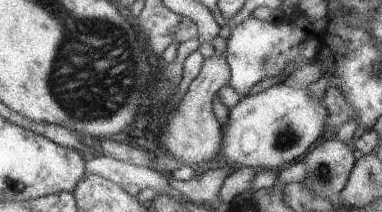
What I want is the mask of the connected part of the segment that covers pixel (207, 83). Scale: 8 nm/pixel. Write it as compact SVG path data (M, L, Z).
M224 54L214 55L203 62L200 74L191 82L186 94L181 98L176 110L172 112L170 120L164 127L160 146L172 154L184 166L191 165L196 167L200 162L214 162L220 150L223 130L220 123L212 111L212 98L216 96L222 86L230 82L230 69L227 65Z

